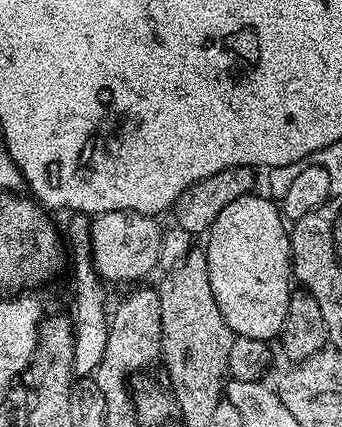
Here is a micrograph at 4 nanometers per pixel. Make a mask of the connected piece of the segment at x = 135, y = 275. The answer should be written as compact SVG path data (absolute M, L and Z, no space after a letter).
M107 211L98 213L92 218L90 235L93 238L93 259L96 271L102 282L109 281L135 281L144 273L149 273L159 265L159 251L161 250L162 226L157 226L158 218L147 213L135 211Z

